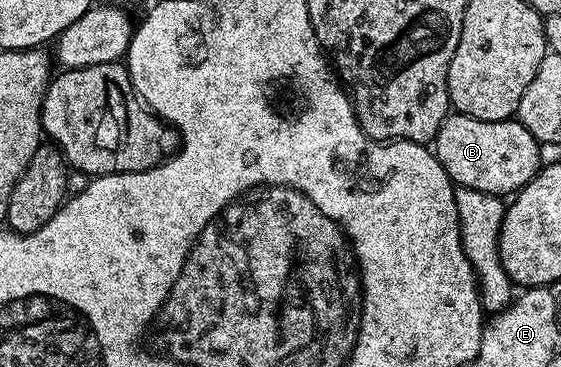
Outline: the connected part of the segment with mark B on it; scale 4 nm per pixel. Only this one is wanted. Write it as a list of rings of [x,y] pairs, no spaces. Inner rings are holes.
[[[448,114],[435,134],[433,150],[452,183],[500,197],[514,196],[541,166],[540,143],[514,118],[481,121],[468,115]]]

